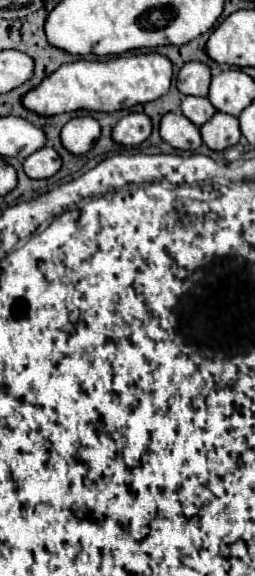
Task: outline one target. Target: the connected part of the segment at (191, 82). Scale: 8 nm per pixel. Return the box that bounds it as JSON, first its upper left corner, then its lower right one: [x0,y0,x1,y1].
[177,62,211,96]

